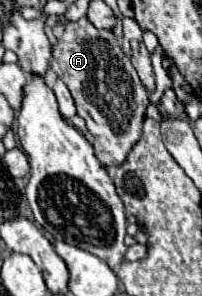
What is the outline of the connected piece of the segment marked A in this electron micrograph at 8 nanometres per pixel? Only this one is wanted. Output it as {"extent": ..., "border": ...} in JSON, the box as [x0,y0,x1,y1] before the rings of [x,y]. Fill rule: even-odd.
{"extent":[50,16,148,170],"border":[[[84,16],[76,22],[66,24],[64,36],[52,48],[50,68],[68,86],[74,102],[76,114],[84,118],[86,128],[94,136],[94,154],[108,170],[126,162],[130,148],[142,136],[142,122],[148,108],[148,92],[138,80],[130,58],[122,52],[116,36],[106,30],[94,28],[94,24]]]}

